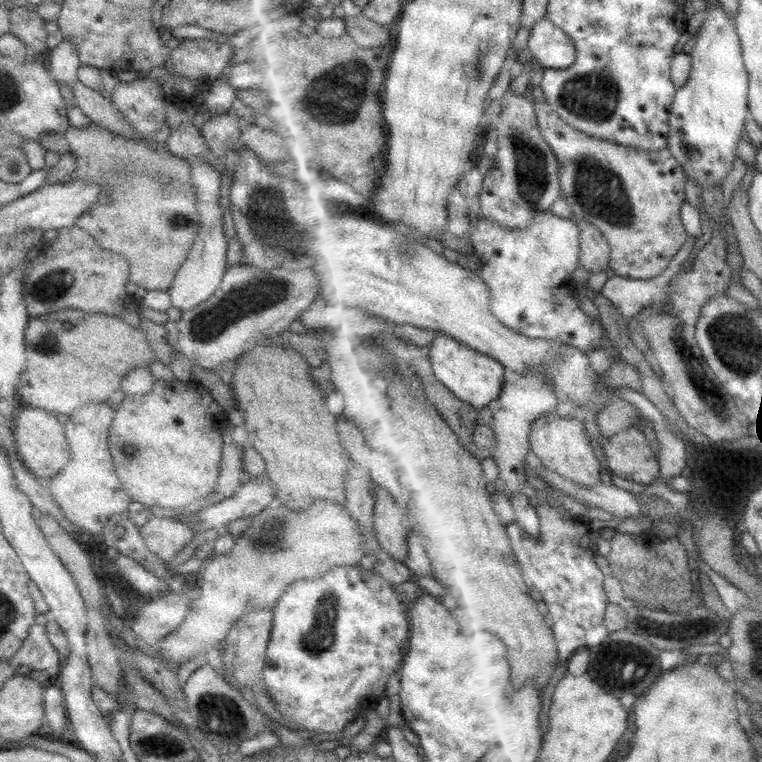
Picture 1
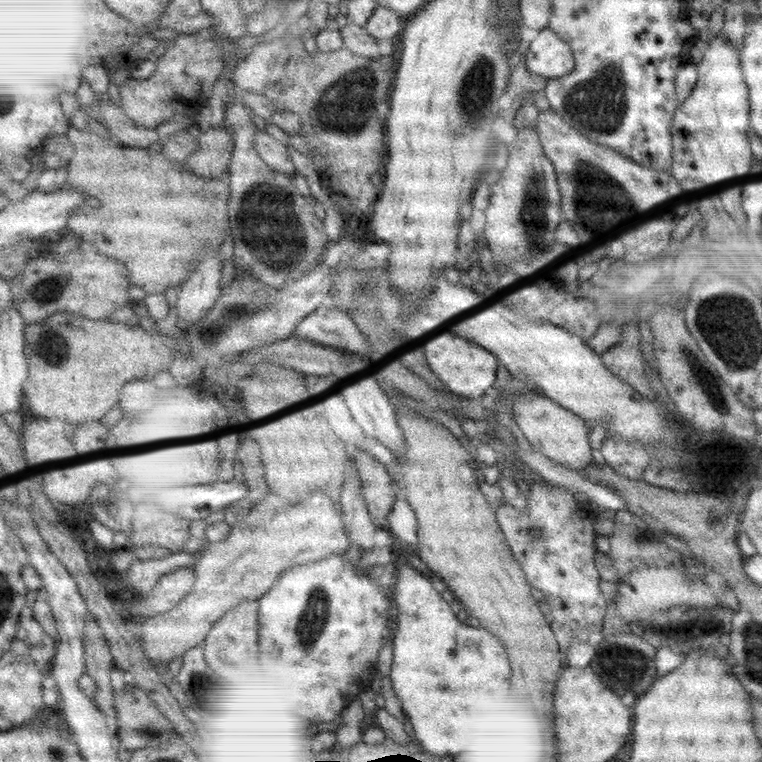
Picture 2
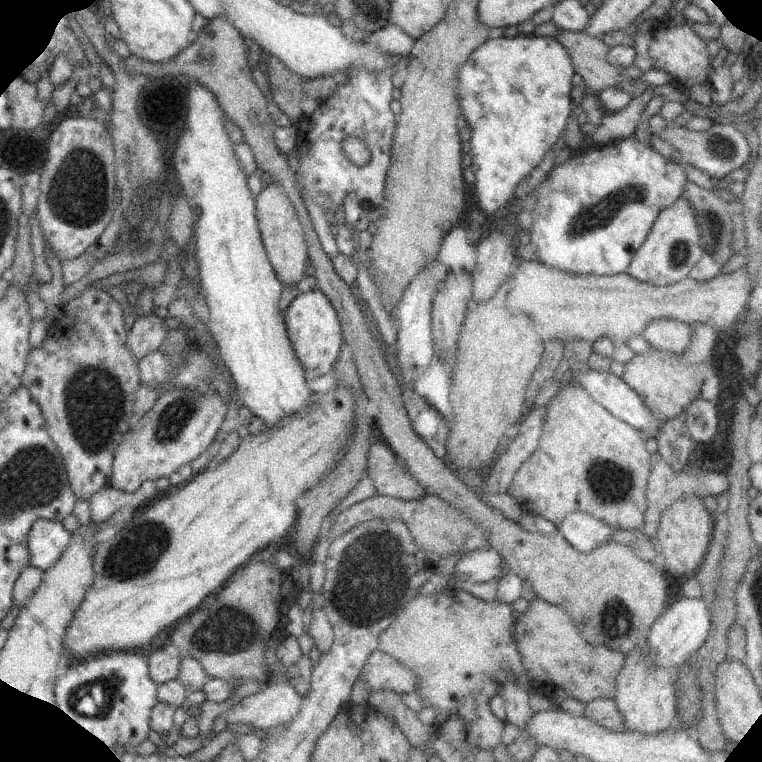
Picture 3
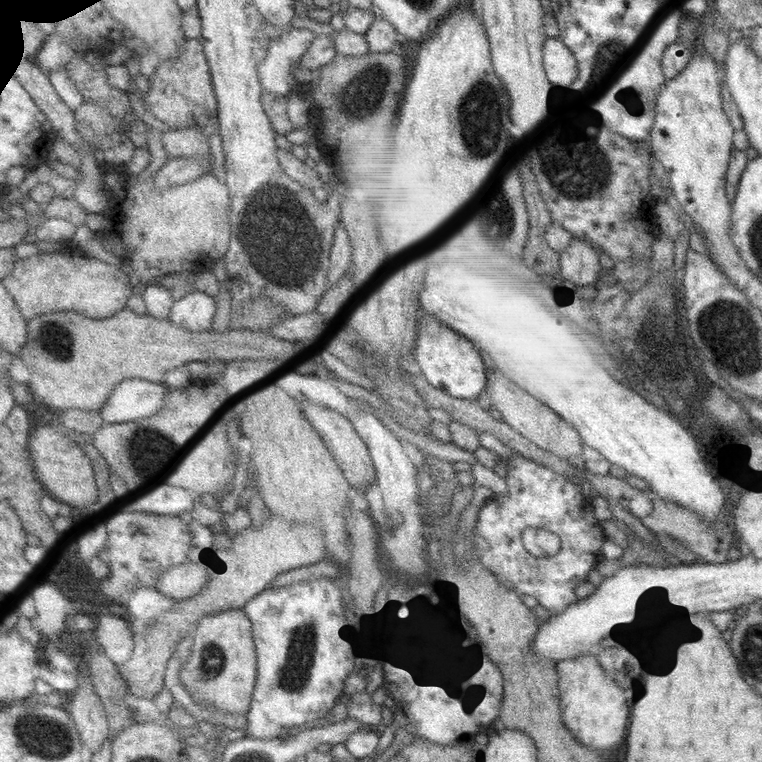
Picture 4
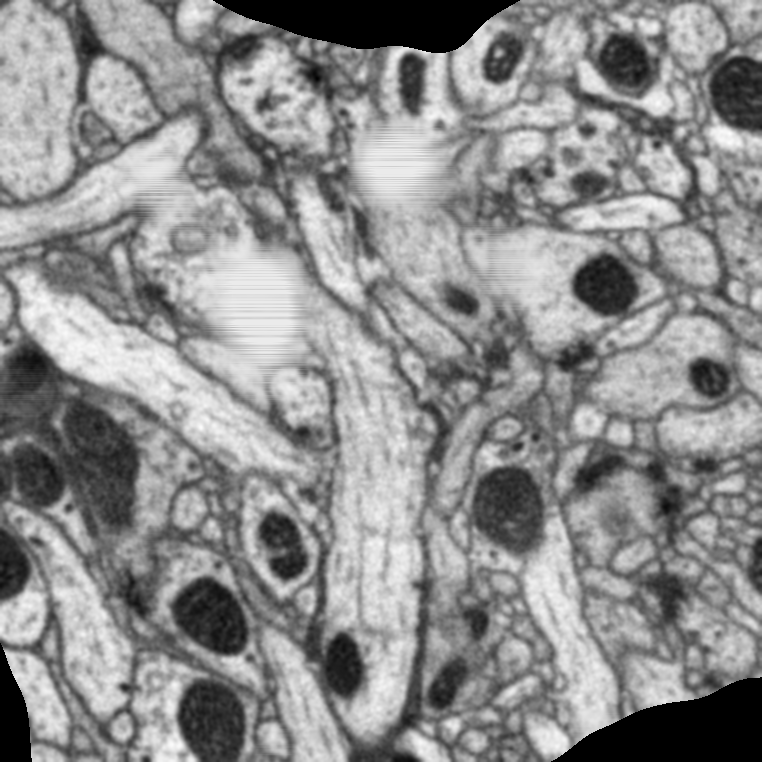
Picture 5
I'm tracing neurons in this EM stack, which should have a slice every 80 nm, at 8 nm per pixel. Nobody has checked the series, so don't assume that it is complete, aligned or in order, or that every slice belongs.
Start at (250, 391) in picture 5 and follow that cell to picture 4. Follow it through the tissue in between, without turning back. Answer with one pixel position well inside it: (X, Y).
(541, 425)

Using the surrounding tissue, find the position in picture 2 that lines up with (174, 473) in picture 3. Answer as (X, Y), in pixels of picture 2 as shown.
(491, 190)

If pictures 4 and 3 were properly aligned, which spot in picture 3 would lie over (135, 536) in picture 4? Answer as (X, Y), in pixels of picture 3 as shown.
(669, 390)

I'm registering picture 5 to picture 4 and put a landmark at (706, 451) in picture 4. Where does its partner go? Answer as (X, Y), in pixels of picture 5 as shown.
(47, 359)

